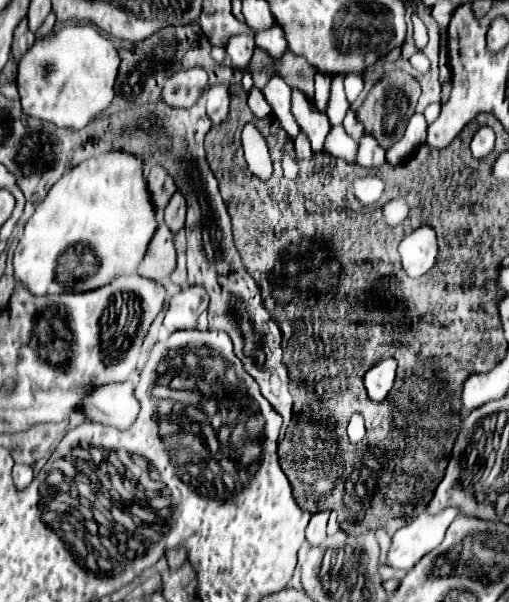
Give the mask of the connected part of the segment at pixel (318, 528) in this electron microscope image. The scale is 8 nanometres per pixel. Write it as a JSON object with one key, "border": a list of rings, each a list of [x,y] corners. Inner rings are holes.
{"border":[[[317,512],[311,516],[309,520],[309,528],[307,528],[307,540],[317,546],[323,542],[325,538],[325,524],[327,524],[327,516],[323,512]],[[317,516],[323,516],[323,518],[317,518]]]}

